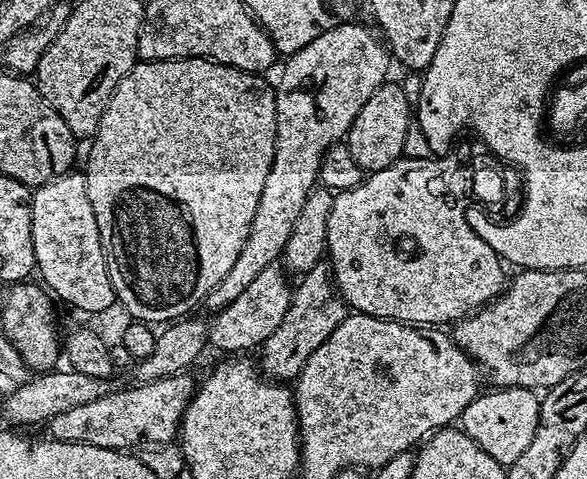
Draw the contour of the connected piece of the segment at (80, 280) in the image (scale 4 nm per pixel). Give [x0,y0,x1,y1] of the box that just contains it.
[32,171,117,312]

